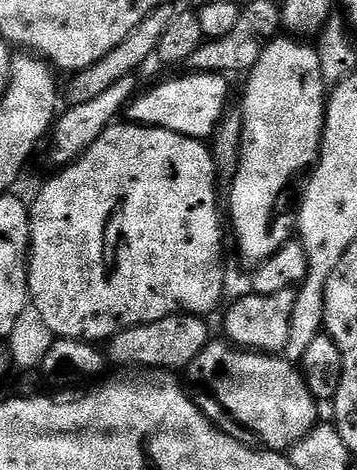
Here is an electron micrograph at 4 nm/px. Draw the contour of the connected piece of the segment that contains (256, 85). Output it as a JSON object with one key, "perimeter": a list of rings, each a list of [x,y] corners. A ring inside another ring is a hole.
{"perimeter":[[[278,37],[271,40],[263,49],[263,53],[259,57],[257,64],[248,71],[246,79],[249,80],[245,83],[245,96],[242,97],[241,108],[239,108],[241,117],[240,150],[237,152],[236,168],[231,175],[233,184],[229,187],[229,219],[233,222],[233,235],[237,238],[237,247],[241,250],[242,257],[249,262],[249,265],[256,265],[263,262],[267,257],[271,257],[284,243],[290,242],[291,236],[294,234],[295,207],[294,204],[293,207],[289,204],[289,186],[291,186],[301,174],[304,176],[306,172],[314,166],[315,160],[319,154],[319,144],[325,117],[325,104],[327,102],[327,86],[324,83],[323,73],[320,72],[320,59],[316,46],[314,46],[312,42],[302,41],[297,37]]]}

